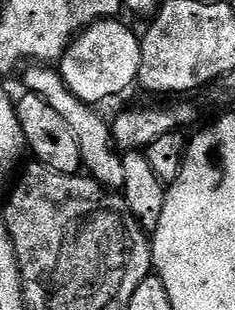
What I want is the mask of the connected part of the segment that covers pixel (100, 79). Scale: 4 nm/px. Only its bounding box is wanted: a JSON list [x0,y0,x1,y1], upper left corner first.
[57,19,141,107]

